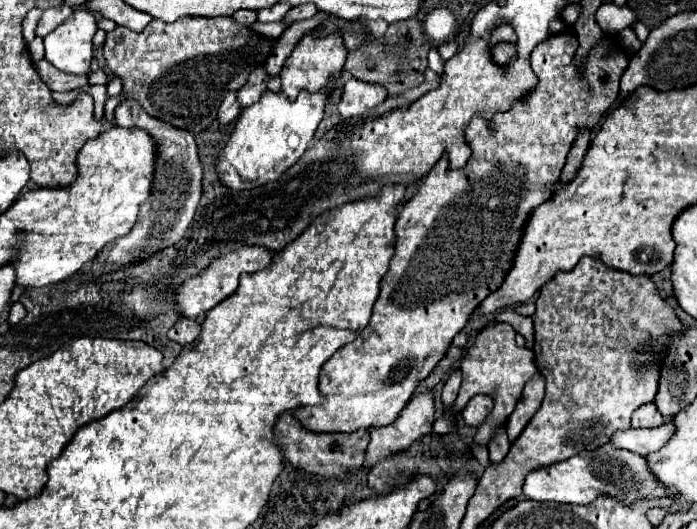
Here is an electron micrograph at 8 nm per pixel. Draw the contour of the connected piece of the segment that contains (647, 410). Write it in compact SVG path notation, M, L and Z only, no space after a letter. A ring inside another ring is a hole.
M644 404L632 414L634 428L656 428L660 424L664 424L664 418L654 404Z

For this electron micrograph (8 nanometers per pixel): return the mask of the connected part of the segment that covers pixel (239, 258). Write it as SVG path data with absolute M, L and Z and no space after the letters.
M254 246L254 248L240 248L236 252L230 252L228 256L220 256L216 258L202 274L198 274L196 278L190 278L188 282L184 282L180 286L180 292L176 294L176 302L180 304L180 312L184 316L190 316L190 318L196 318L208 310L212 310L218 302L222 302L224 298L232 296L238 288L238 278L242 272L258 272L262 268L266 268L270 262L272 262L272 252L262 248L262 246Z

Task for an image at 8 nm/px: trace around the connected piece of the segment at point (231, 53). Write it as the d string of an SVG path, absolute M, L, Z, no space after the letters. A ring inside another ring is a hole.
M230 16L182 18L172 24L166 24L164 20L152 20L144 32L132 32L124 26L116 26L112 32L108 32L104 42L104 60L110 72L122 80L122 94L126 98L138 100L146 114L158 120L166 120L176 128L198 134L210 128L210 124L216 120L216 112L224 100L224 94L228 90L242 88L252 68L266 64L272 48L274 38L264 38L252 28L238 24Z

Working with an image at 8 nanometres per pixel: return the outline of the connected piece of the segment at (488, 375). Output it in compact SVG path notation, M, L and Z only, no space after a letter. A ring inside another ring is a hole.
M510 324L488 326L478 334L476 342L468 350L468 356L464 356L464 360L462 360L462 386L460 386L460 394L454 402L456 412L460 412L468 404L468 400L476 394L486 394L494 400L494 408L492 408L490 416L476 430L474 444L478 444L478 446L488 446L490 436L494 436L494 428L502 428L506 424L526 382L538 370L534 364L534 352L526 350L526 348L518 348L514 342L514 336L516 336L516 332Z

